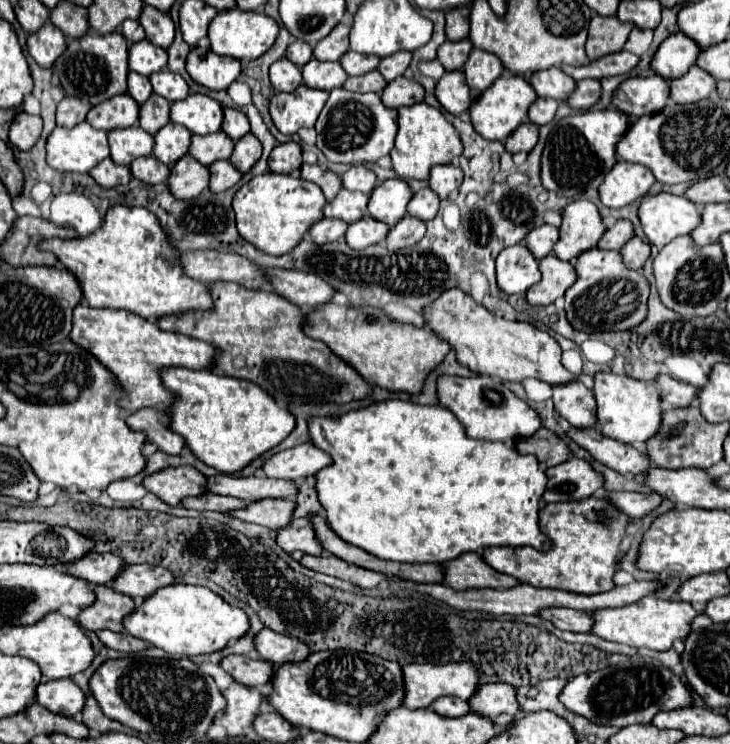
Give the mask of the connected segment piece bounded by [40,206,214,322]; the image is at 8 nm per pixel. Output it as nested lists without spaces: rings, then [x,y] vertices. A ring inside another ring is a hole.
[[[112,206],[102,230],[74,240],[44,240],[42,250],[54,252],[60,264],[72,272],[92,308],[116,308],[138,314],[144,320],[158,320],[190,310],[212,310],[210,288],[184,274],[180,252],[168,242],[158,218],[146,208]]]

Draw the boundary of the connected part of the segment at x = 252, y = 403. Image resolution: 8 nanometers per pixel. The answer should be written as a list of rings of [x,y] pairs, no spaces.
[[[188,368],[162,370],[162,380],[166,388],[178,394],[178,402],[170,408],[172,430],[184,436],[188,448],[220,474],[240,472],[252,460],[278,446],[296,426],[296,418],[254,382]]]

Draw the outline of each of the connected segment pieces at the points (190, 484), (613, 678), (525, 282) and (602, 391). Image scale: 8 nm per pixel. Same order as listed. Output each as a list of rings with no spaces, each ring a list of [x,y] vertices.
[[[194,466],[166,468],[144,478],[144,486],[170,506],[178,506],[186,496],[200,496],[208,492],[206,476]]]
[[[626,662],[572,678],[562,690],[560,702],[568,710],[592,720],[594,724],[624,728],[630,724],[648,724],[654,718],[654,714],[664,710],[686,708],[694,700],[692,690],[684,680],[684,676],[676,674],[672,668],[654,662],[644,664]]]
[[[524,244],[504,248],[496,258],[496,280],[506,294],[524,294],[540,280],[538,260]]]
[[[600,372],[594,376],[594,396],[598,402],[598,430],[618,442],[644,444],[662,426],[662,400],[654,382]]]

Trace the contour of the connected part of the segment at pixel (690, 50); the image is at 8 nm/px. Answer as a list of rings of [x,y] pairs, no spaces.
[[[676,32],[676,34],[670,34],[656,50],[652,62],[650,62],[650,68],[666,78],[666,80],[674,80],[674,78],[680,78],[688,72],[690,66],[694,66],[694,60],[698,56],[700,48],[696,46],[694,40],[686,38],[686,34],[682,32]]]

